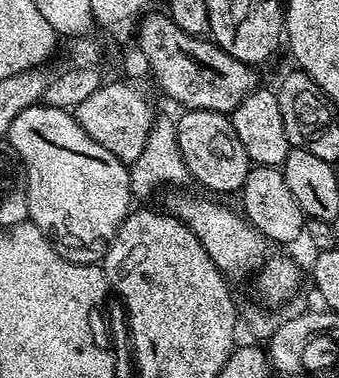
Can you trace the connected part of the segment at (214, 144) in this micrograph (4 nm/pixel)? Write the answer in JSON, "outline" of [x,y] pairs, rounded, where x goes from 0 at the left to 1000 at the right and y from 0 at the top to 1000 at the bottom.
{"outline":[[[546,288],[531,296],[534,307],[519,307],[516,323],[522,328],[522,370],[528,373],[528,405],[540,415],[540,426],[546,429],[546,444],[558,450],[558,471],[575,487],[584,484],[593,497],[608,508],[617,505],[687,505],[687,511],[708,508],[711,492],[717,489],[717,479],[729,479],[729,458],[737,447],[737,426],[729,415],[729,394],[717,394],[717,384],[705,376],[705,352],[693,352],[693,331],[687,328],[684,312],[667,296],[658,294],[625,294],[622,288],[575,288],[572,294]]]}

